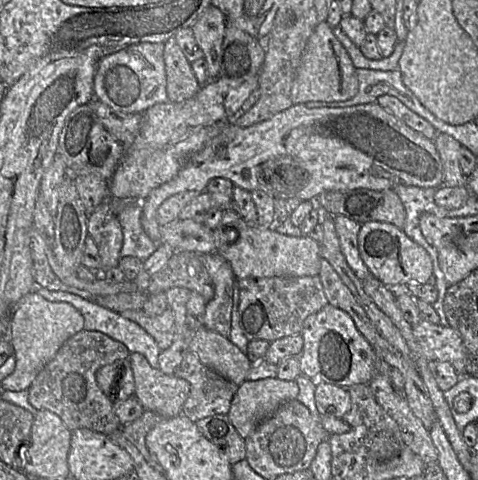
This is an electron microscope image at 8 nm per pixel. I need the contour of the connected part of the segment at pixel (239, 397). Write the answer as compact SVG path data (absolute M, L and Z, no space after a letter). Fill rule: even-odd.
M246 380L238 386L227 416L239 435L246 439L280 404L296 399L298 393L295 380Z

